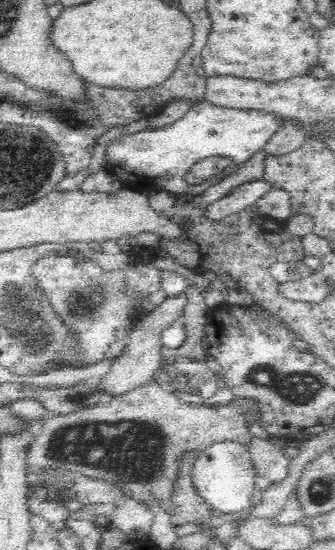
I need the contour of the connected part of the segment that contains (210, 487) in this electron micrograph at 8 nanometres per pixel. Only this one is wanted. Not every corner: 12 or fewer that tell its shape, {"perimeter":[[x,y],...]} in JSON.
{"perimeter":[[220,439],[190,471],[207,510],[251,506],[256,476],[249,447]]}

